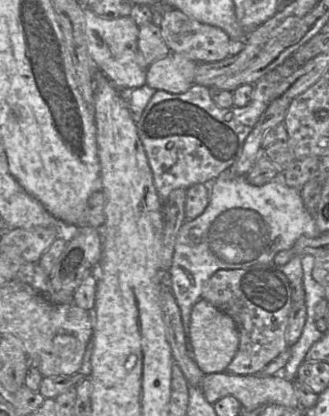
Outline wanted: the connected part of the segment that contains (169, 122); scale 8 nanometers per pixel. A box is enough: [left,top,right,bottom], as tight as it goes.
[135,41,304,205]

